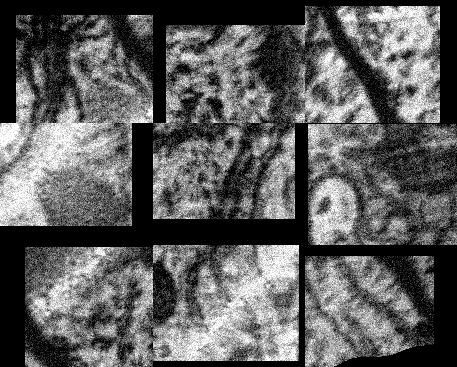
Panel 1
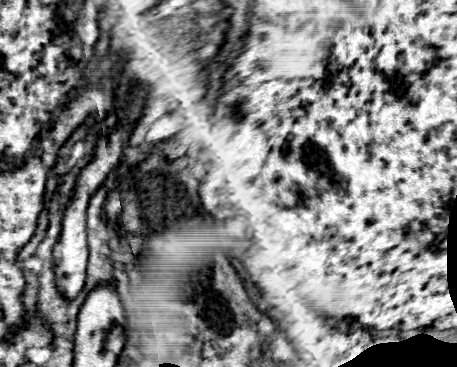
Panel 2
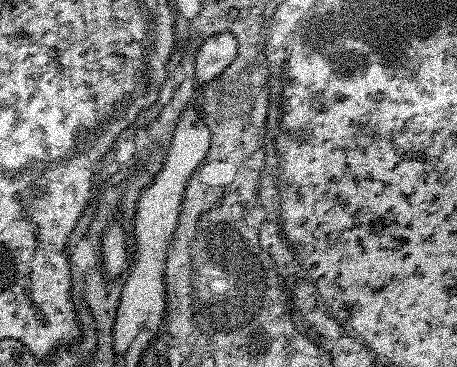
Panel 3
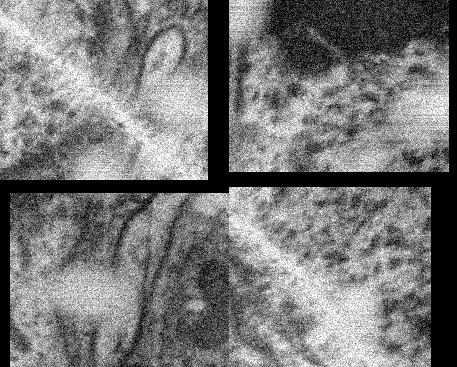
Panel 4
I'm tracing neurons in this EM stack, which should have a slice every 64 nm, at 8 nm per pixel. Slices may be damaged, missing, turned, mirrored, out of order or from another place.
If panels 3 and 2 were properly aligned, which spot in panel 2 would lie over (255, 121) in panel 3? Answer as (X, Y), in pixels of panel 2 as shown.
(203, 56)

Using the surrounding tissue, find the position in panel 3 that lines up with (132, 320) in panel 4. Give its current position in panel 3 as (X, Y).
(157, 298)

